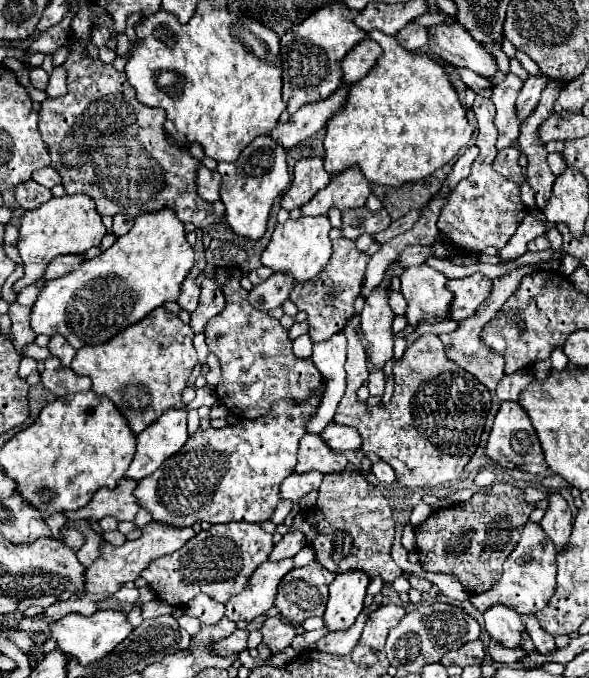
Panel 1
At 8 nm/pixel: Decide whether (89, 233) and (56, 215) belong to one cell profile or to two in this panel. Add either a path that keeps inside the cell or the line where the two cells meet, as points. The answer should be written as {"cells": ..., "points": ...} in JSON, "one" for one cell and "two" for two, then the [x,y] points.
{"cells":"one","points":[[72,219]]}

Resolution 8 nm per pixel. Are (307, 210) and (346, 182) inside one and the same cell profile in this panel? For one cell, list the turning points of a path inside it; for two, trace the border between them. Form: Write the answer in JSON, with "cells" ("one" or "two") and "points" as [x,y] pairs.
{"cells":"one","points":[[318,209],[328,195]]}

